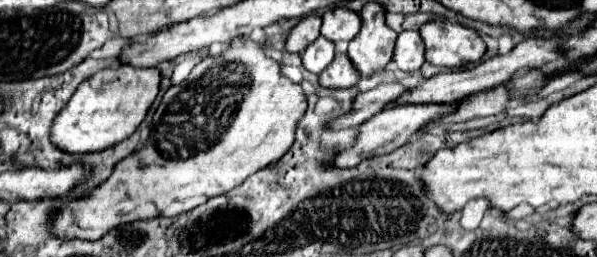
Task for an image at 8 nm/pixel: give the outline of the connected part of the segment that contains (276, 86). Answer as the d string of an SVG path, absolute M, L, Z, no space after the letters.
M233 38L229 48L219 56L205 56L183 80L171 86L155 116L151 128L151 142L127 156L115 166L115 172L107 182L95 188L81 200L69 202L53 216L53 230L61 238L97 240L107 230L157 216L175 216L207 202L213 196L225 194L237 188L245 178L257 170L277 162L295 140L295 126L307 110L307 98L301 84L291 82L281 74L277 60L265 56L265 46L251 38Z

